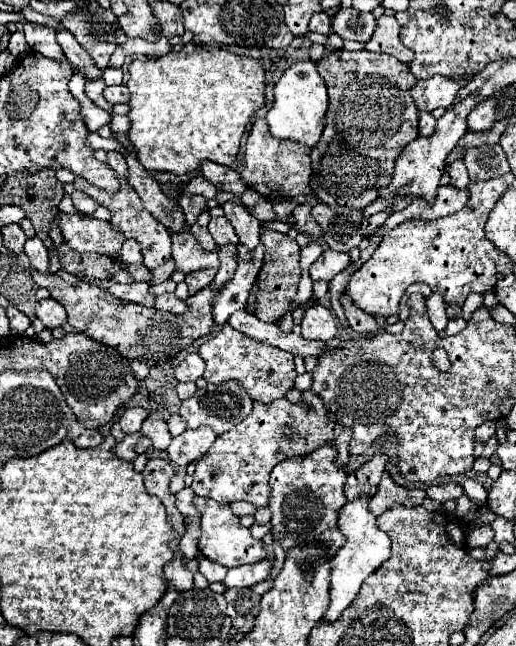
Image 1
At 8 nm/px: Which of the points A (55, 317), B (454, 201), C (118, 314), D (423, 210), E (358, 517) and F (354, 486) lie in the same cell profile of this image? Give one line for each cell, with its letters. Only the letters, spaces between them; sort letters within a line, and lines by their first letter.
A
B D
C
E
F

